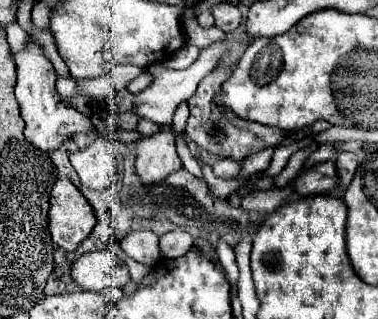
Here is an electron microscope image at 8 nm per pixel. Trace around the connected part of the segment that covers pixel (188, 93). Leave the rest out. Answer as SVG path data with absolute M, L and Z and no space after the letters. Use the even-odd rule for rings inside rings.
M223 40L223 42L215 42L215 44L207 46L207 48L201 48L197 60L195 60L187 70L169 70L169 68L163 68L161 64L149 66L149 70L155 74L155 82L153 82L149 88L145 88L143 92L139 92L139 94L121 92L121 94L119 94L119 102L117 102L117 110L119 110L119 112L133 110L137 116L149 118L149 120L157 122L159 126L171 124L177 106L179 106L181 102L187 102L187 100L195 94L199 82L225 58L227 52L229 52L229 44Z

